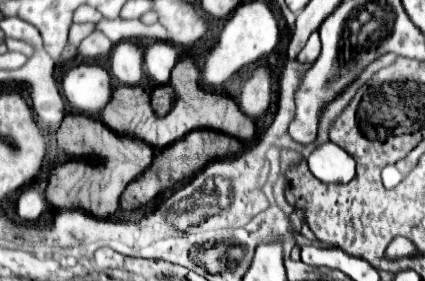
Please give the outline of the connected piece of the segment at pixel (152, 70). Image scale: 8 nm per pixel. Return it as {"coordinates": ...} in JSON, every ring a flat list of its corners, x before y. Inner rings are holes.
{"coordinates":[[154,42,144,50,146,72,158,82,166,84,172,68,178,62,178,50,168,42]]}

